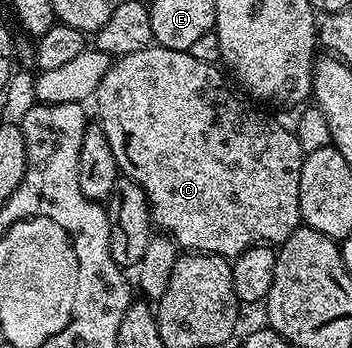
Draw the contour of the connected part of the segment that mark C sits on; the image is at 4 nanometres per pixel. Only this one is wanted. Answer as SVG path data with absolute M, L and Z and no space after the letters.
M150 44L147 48L141 51L133 51L133 55L125 55L124 57L116 57L111 62L109 71L105 71L105 79L101 79L101 83L97 87L95 96L93 98L93 106L95 105L95 113L97 116L97 124L100 125L105 131L105 139L109 139L109 147L113 151L113 159L117 159L117 167L119 168L122 176L133 179L133 183L137 183L145 191L147 202L151 204L151 220L156 230L162 231L166 236L170 237L180 250L190 251L192 253L212 253L218 257L226 257L233 259L238 253L244 253L245 250L251 248L256 243L281 243L285 239L289 239L289 235L293 235L295 229L300 228L301 218L299 215L299 196L301 195L301 167L303 166L303 158L305 156L301 143L295 138L294 132L290 128L287 129L279 121L274 121L271 117L259 117L259 113L255 109L250 109L246 105L248 102L242 96L234 97L231 94L231 89L227 86L228 78L223 78L224 70L218 64L210 65L209 63L201 63L201 59L193 59L193 55L189 51L173 51L166 49L157 44Z

